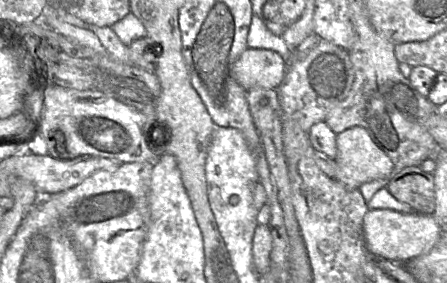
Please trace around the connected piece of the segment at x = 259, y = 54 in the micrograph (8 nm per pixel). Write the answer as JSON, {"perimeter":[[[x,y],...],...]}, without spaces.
{"perimeter":[[[261,48],[246,49],[230,69],[231,77],[247,92],[254,88],[277,89],[285,72],[282,57]]]}

